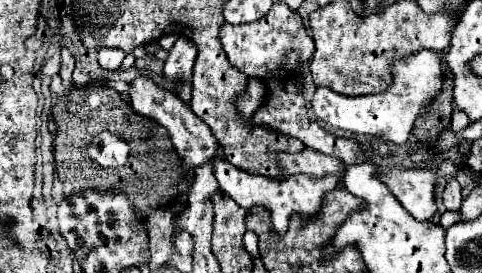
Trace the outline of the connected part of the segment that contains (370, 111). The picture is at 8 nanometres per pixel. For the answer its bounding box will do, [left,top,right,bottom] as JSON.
[311,50,443,146]

